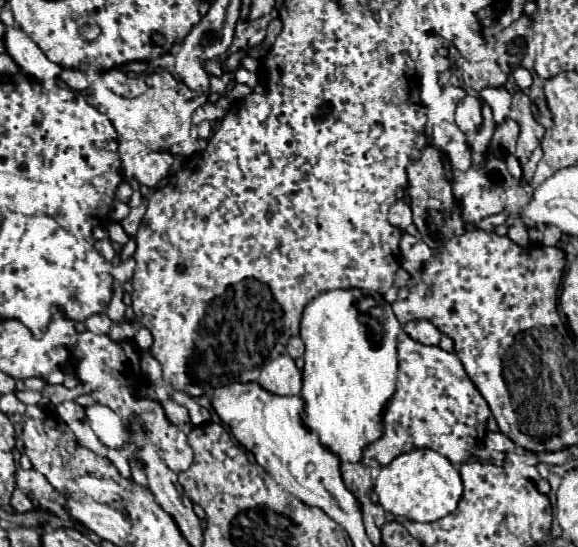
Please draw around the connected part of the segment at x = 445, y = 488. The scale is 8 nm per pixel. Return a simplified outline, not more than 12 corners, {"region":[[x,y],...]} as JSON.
{"region":[[433,449],[379,469],[375,493],[393,515],[437,521],[463,495],[459,469]]}

